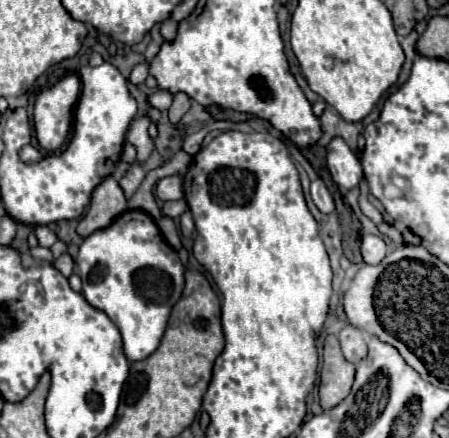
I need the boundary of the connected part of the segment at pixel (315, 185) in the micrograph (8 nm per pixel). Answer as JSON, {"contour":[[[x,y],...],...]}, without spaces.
{"contour":[[[315,180],[311,182],[311,198],[315,202],[315,206],[323,212],[323,214],[329,214],[335,210],[335,204],[333,204],[333,196],[329,194],[329,190],[325,188],[323,180]]]}

